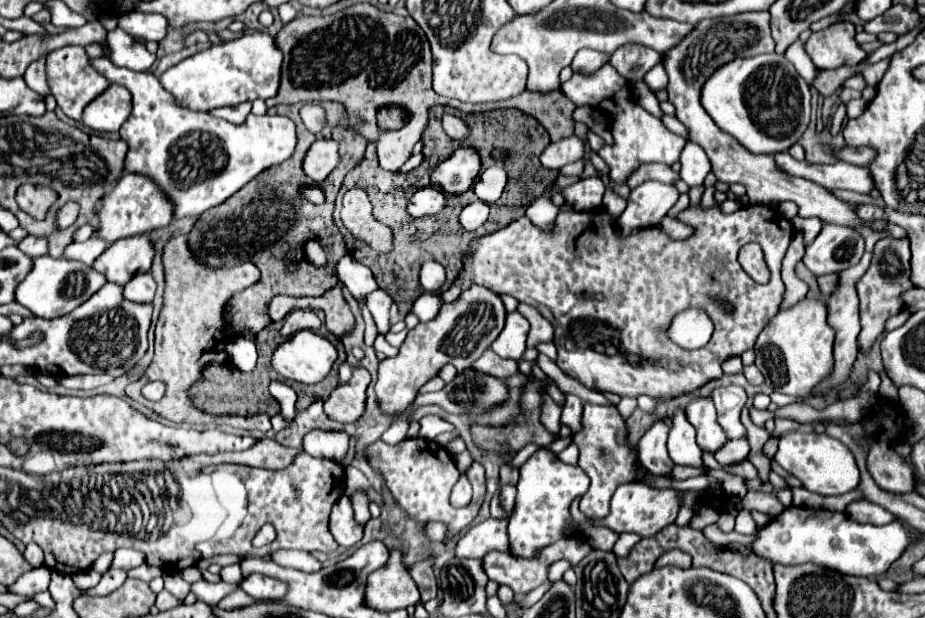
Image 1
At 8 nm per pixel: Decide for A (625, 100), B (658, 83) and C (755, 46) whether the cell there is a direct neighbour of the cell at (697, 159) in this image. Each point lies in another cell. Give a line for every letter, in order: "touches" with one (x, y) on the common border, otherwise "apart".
A: touches (681, 151)
B: apart
C: touches (704, 151)

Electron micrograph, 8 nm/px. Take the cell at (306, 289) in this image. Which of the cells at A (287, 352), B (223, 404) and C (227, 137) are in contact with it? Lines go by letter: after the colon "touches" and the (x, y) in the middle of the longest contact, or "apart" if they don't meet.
A: apart
B: touches (264, 328)
C: touches (263, 169)

